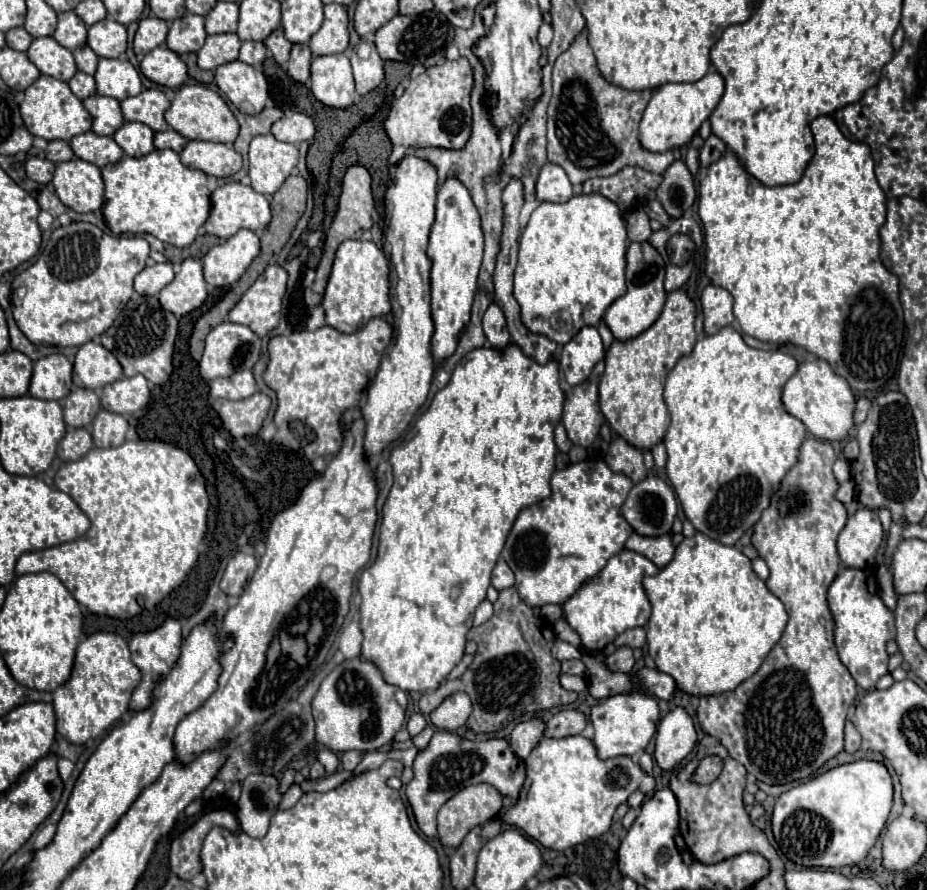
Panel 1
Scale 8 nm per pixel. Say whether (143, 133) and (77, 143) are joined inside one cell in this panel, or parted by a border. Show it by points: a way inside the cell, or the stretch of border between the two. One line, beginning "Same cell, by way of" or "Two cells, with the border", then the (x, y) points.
Two cells, with the border (113, 136), (114, 141), (116, 141), (116, 143), (122, 148), (122, 151), (124, 151), (125, 156)

